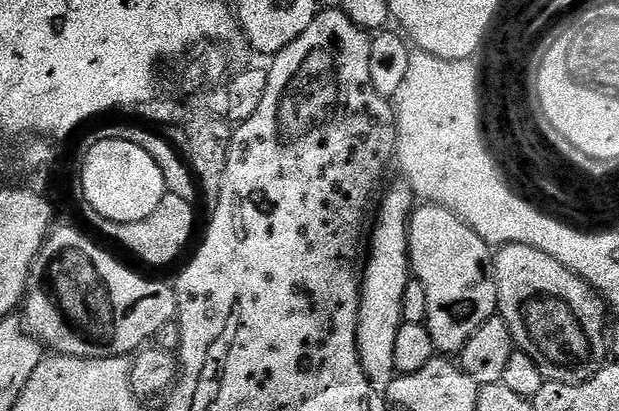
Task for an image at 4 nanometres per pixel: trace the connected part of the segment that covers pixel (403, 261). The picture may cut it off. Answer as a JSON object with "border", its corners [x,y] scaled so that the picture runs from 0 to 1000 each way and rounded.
{"border":[[[651,455],[620,479],[607,518],[607,545],[595,577],[595,623],[588,635],[585,725],[578,759],[578,861],[588,912],[595,912],[604,944],[612,951],[625,946],[640,915],[640,873],[633,873],[633,854],[640,844],[640,805],[646,805],[653,788],[653,708],[666,679],[662,523],[672,506],[670,472],[661,457]]]}

